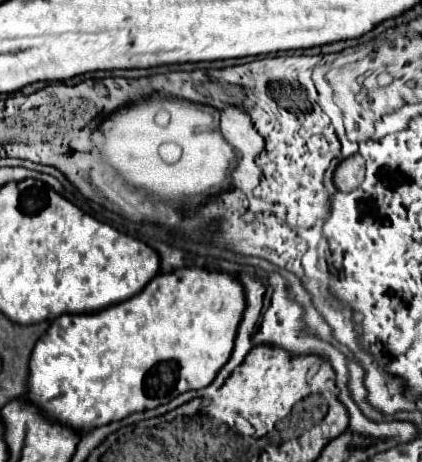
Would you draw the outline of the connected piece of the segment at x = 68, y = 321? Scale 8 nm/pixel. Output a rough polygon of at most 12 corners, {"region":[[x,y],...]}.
{"region":[[194,266],[56,318],[26,398],[88,432],[206,388],[244,306]]}

